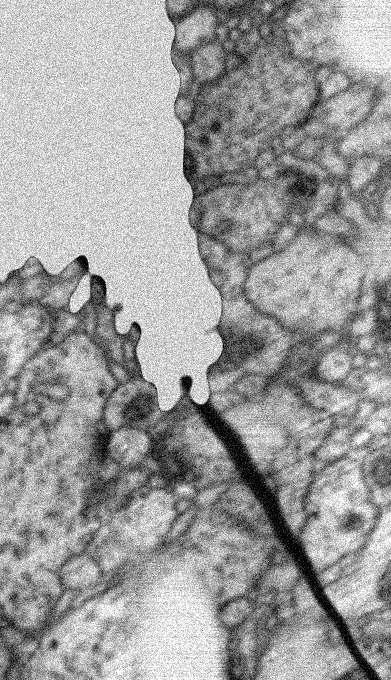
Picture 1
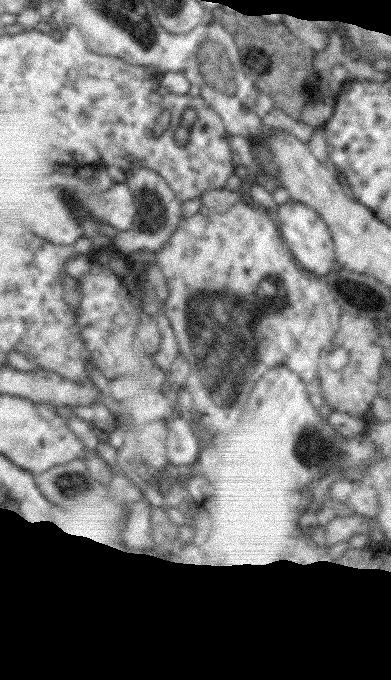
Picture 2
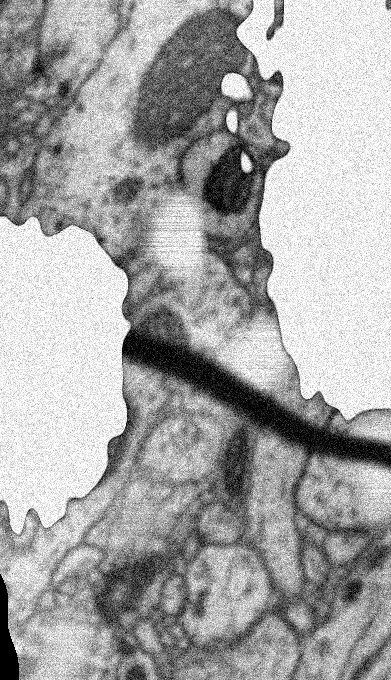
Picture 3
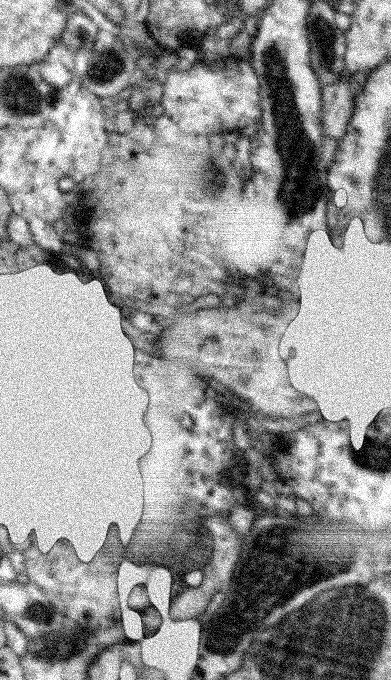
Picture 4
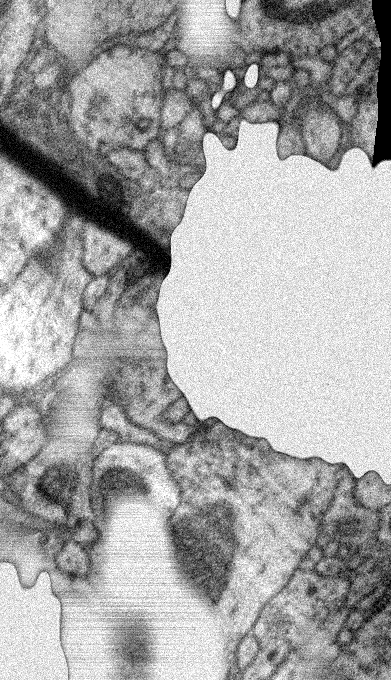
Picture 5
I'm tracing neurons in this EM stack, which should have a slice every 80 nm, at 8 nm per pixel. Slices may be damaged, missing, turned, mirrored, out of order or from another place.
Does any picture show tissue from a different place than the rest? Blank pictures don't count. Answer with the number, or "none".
4

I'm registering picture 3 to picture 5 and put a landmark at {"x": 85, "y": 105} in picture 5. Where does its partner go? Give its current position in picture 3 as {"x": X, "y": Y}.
{"x": 255, "y": 577}

